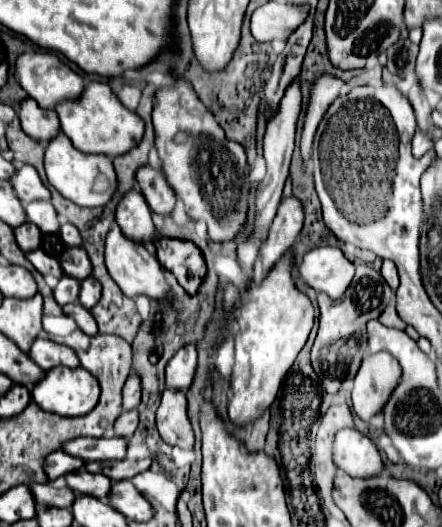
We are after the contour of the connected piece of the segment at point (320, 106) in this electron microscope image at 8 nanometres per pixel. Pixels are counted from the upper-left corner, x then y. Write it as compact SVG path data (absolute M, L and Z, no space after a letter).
M329 73L319 75L311 83L309 105L307 105L307 113L305 113L305 121L303 121L303 133L301 133L301 145L299 145L303 163L307 163L311 157L311 143L313 143L313 135L317 131L317 125L319 125L323 113L327 111L327 107L339 97L341 85L343 85L343 81L339 77L329 75Z

